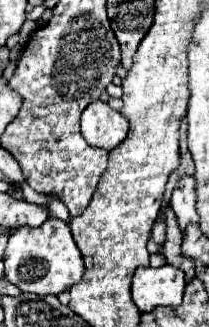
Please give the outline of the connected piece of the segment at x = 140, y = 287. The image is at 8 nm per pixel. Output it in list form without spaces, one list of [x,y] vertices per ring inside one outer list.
[[[171,265],[139,267],[133,275],[131,293],[139,311],[153,311],[157,305],[179,307],[183,301],[185,277]]]

